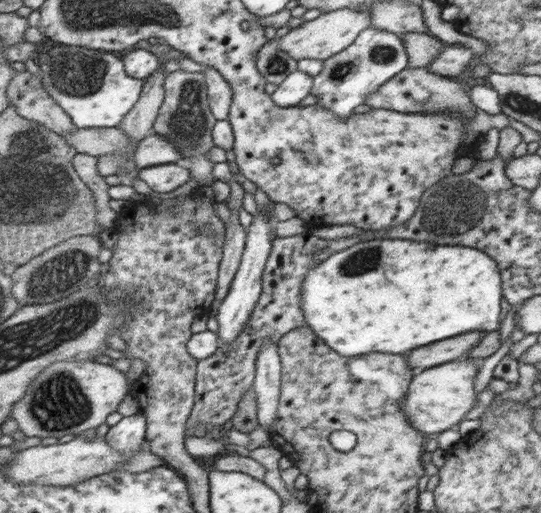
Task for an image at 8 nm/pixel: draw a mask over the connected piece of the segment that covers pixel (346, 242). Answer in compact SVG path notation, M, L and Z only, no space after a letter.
M309 231L291 237L276 238L264 263L262 275L263 291L259 301L252 308L247 325L240 330L239 337L230 344L218 345L215 352L206 360L197 360L195 366L194 405L187 419L186 435L191 436L196 425L210 421L220 409L225 399L240 399L240 395L249 390L254 377L254 357L262 343L278 343L278 339L291 329L304 326L304 316L300 310L300 285L312 267L328 259L332 254L343 251L360 242L360 237L342 237L342 239L319 239Z

